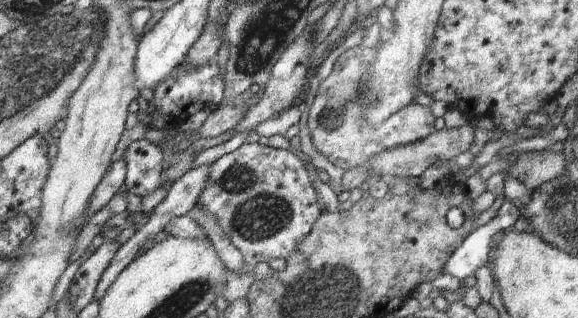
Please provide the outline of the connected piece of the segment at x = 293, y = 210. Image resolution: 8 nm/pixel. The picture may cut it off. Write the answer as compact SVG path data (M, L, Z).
M244 143L230 154L221 156L212 164L207 176L207 184L199 196L196 207L203 214L211 214L227 240L231 242L249 268L259 263L269 263L275 258L287 258L295 252L297 246L311 233L313 224L321 216L321 208L317 204L317 192L309 178L310 169L302 163L289 149L277 149L261 144Z

